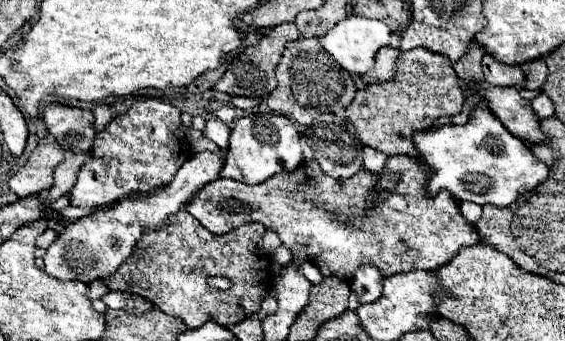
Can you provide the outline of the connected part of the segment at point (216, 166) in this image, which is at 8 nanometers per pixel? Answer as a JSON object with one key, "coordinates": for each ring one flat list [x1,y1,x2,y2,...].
{"coordinates":[[203,151,185,161,185,165,181,165,181,169,175,173,173,181,167,183,161,191,123,199,115,205,99,207,89,215,71,221,65,231,53,241,53,245,47,247,45,271,59,281,93,283,95,279,109,277,133,253,135,243,147,229,165,229,173,213,185,209,209,181,219,177,221,167,221,155]]}

